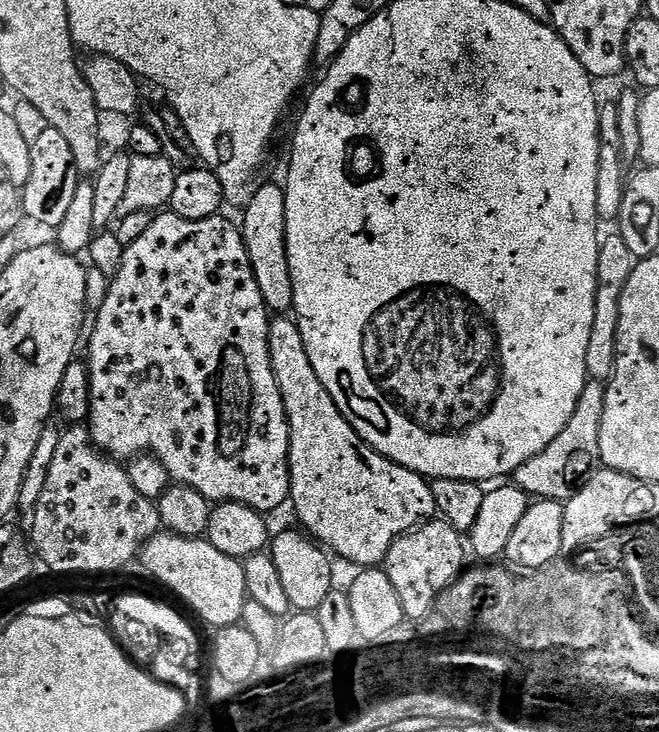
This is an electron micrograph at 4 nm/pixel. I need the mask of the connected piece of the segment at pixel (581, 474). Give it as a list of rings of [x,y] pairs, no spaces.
[[[589,379],[588,385],[582,390],[582,398],[578,398],[574,414],[570,414],[570,422],[566,422],[566,426],[562,429],[562,434],[558,434],[558,438],[554,438],[554,442],[550,442],[550,446],[546,446],[542,454],[522,462],[522,466],[518,466],[518,470],[512,473],[510,480],[515,487],[522,489],[529,498],[566,502],[574,498],[574,494],[578,494],[578,490],[582,490],[582,486],[586,486],[586,482],[590,482],[590,478],[594,478],[596,472],[601,471],[598,438],[602,434],[602,410],[606,410],[604,390],[605,385],[601,381]]]

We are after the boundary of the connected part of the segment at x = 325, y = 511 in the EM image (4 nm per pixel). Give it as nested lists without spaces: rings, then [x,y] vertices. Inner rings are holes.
[[[280,314],[269,323],[268,349],[274,378],[278,382],[284,413],[288,419],[290,508],[292,504],[297,518],[300,519],[299,527],[317,544],[333,553],[336,551],[342,559],[349,560],[352,564],[383,565],[390,546],[399,536],[406,535],[413,528],[419,528],[437,515],[431,483],[425,477],[390,462],[377,452],[369,451],[368,460],[364,457],[365,442],[350,426],[350,422],[346,422],[338,406],[334,406],[334,398],[330,398],[318,374],[314,374],[314,366],[310,366],[310,354],[306,354],[306,342],[302,342],[300,326],[295,319]]]

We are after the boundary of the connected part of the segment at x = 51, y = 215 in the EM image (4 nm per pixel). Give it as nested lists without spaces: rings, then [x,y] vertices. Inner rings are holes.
[[[45,126],[42,134],[34,138],[30,150],[30,182],[22,189],[24,214],[46,226],[59,229],[66,209],[74,198],[74,190],[81,184],[82,177],[74,166],[74,150],[66,142],[66,137],[58,130]]]

